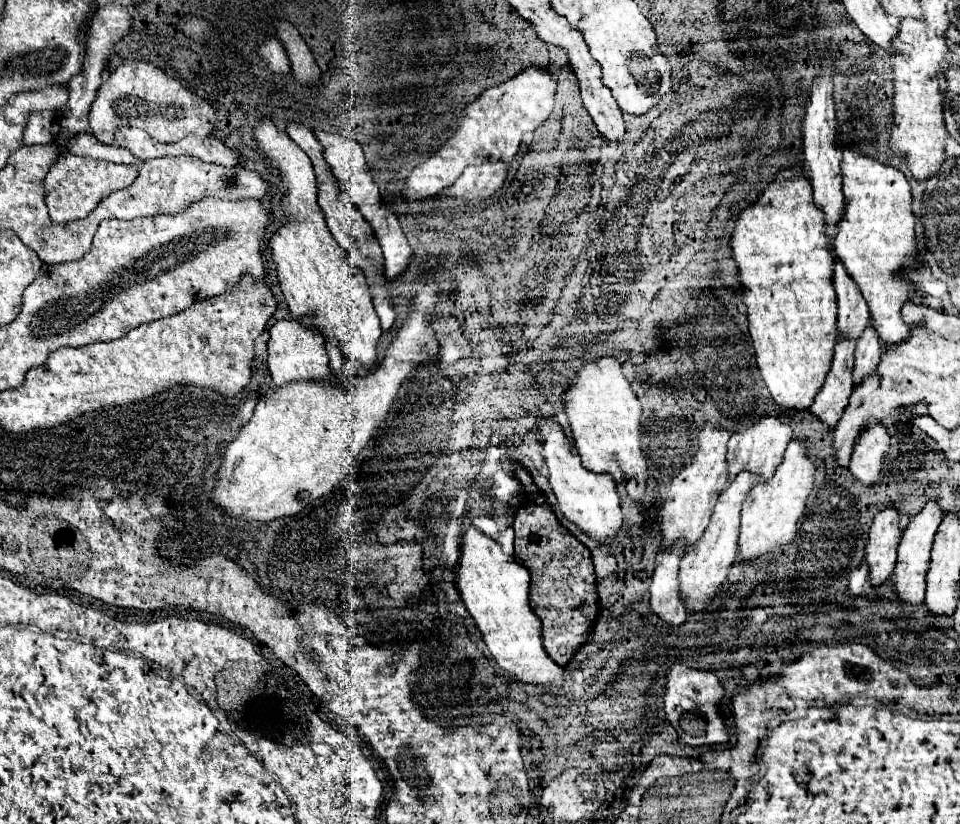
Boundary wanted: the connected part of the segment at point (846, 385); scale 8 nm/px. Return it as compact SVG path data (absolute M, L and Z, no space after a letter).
M846 336L836 338L834 358L830 364L830 372L826 374L822 390L816 394L810 412L822 418L830 428L838 424L842 410L848 404L848 398L854 390L852 368L854 368L854 350L856 342Z

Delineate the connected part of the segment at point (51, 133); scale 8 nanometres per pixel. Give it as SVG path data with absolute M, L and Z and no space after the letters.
M38 112L30 114L28 126L24 130L24 144L48 144L54 142L60 132L60 114L58 112Z

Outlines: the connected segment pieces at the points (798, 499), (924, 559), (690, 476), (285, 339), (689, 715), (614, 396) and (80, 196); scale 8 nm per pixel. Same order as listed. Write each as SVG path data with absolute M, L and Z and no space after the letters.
M792 438L784 460L778 464L772 478L756 478L756 484L752 486L748 498L744 500L742 514L740 514L740 560L754 560L762 556L764 552L774 550L780 544L790 544L796 534L798 520L804 514L806 498L812 490L814 482L814 462L806 454L806 440L804 438Z
M930 500L924 504L924 508L914 518L910 518L910 524L904 530L904 536L900 540L898 560L896 560L896 568L894 568L896 570L896 592L904 602L908 602L912 606L918 606L924 600L926 572L930 568L930 550L932 550L934 536L936 536L940 522L942 522L940 504L938 504L938 500Z
M704 422L698 430L698 450L692 462L680 470L678 476L672 478L670 492L664 504L664 520L662 520L662 546L670 546L680 536L686 538L688 546L702 534L706 522L710 520L710 510L714 508L714 498L722 492L722 486L728 482L728 464L726 464L726 444L732 430L714 422Z
M300 318L278 320L270 328L268 340L268 370L276 386L284 386L294 380L320 380L332 378L328 366L328 354L324 350L324 338L318 328L306 328Z
M672 664L666 674L664 690L664 712L668 722L676 728L680 738L688 746L712 746L728 742L726 726L718 714L718 702L724 690L718 678L710 670L688 668L686 664Z
M612 356L584 360L564 390L564 412L570 422L574 446L582 458L582 466L592 472L608 472L616 482L626 486L632 500L644 498L646 458L640 446L640 414L642 406L626 380L622 366Z
M62 154L62 158L56 160L56 164L50 168L46 174L44 186L46 186L46 204L50 218L58 224L86 218L106 194L114 190L128 188L134 178L138 176L138 166L136 164L112 164L106 160L94 160L86 156L72 156L72 154Z

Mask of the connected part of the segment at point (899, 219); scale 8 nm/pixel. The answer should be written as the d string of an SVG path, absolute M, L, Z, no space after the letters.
M842 144L842 192L844 210L836 222L834 254L844 264L846 272L862 290L872 320L876 324L882 344L890 346L910 336L910 330L900 318L902 302L914 296L906 278L896 278L900 270L908 268L918 254L914 240L912 194L906 176L890 166L856 150L854 144Z

